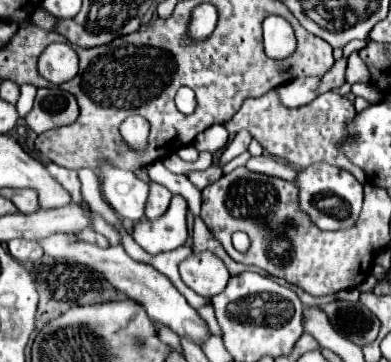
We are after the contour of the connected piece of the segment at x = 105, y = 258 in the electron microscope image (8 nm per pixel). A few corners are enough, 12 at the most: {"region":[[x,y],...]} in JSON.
{"region":[[68,235],[44,253],[100,271],[150,319],[202,345],[212,333],[154,267]]}

